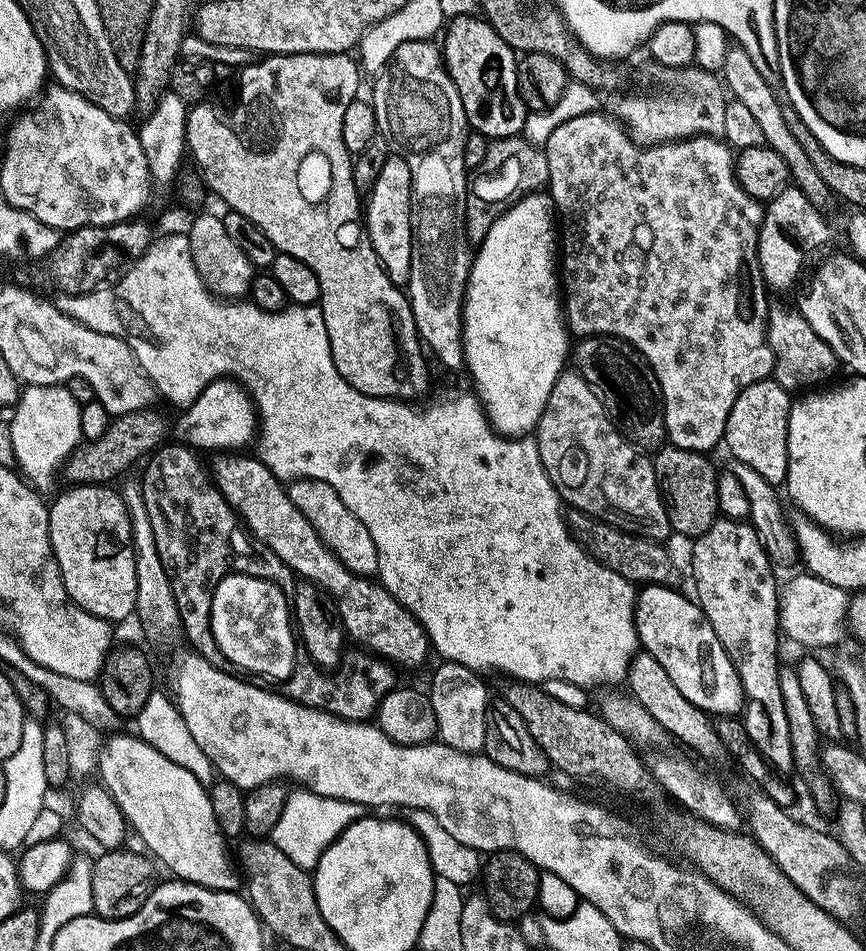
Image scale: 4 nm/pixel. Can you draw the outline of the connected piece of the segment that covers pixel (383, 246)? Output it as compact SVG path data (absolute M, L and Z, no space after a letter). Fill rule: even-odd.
M399 154L389 155L376 183L371 185L372 197L366 200L366 227L368 237L380 259L380 265L393 282L407 285L414 258L412 237L412 175Z

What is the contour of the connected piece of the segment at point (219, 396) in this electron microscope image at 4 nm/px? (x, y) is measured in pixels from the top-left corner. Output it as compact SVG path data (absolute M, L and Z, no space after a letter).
M230 378L216 380L196 399L180 422L181 439L193 449L229 453L245 451L258 436L259 417L256 405L243 385Z

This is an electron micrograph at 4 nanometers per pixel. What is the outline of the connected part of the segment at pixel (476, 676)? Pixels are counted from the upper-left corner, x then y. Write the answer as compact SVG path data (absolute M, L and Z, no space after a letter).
M461 664L439 665L441 668L432 676L432 692L430 699L434 718L438 722L438 740L456 752L480 754L486 742L486 726L488 725L488 706L490 695L483 684L481 673L471 672Z

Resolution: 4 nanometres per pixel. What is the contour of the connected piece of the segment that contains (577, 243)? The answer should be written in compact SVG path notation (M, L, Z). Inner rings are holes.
M576 116L565 124L560 124L548 136L548 165L550 166L550 199L555 211L564 219L562 224L562 274L596 274L596 258L600 250L634 250L634 260L650 260L650 290L636 290L636 300L566 300L566 323L569 333L576 338L603 336L623 340L637 348L651 363L660 378L660 389L664 395L666 426L671 447L712 454L716 447L724 444L726 422L730 422L730 410L734 402L750 386L763 380L773 379L776 370L774 350L768 345L765 317L756 316L752 309L752 268L759 269L760 226L764 223L765 205L752 200L736 177L736 156L723 139L697 136L690 140L677 140L675 144L653 144L641 146L628 135L619 119L608 116ZM612 196L612 204L604 208L604 213L592 208L592 204L604 204Z

